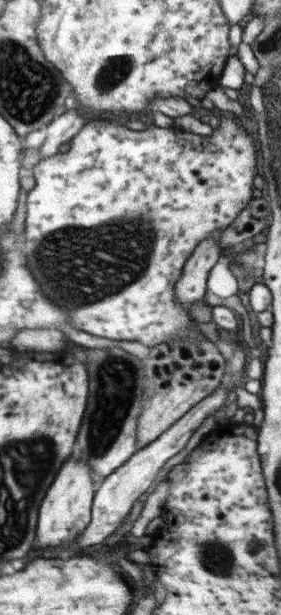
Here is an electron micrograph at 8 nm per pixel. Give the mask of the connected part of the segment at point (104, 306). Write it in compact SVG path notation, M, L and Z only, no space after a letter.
M226 116L210 136L158 126L136 132L108 122L108 118L106 122L96 118L86 123L68 143L69 149L64 154L40 159L33 167L36 183L28 191L26 201L26 240L32 246L30 266L42 278L46 294L50 292L50 298L58 306L70 310L72 324L94 336L136 340L149 347L166 341L205 337L194 329L198 322L190 318L188 310L182 310L183 306L174 302L174 284L182 276L182 268L194 248L216 230L232 224L252 200L256 176L252 136L236 120Z

